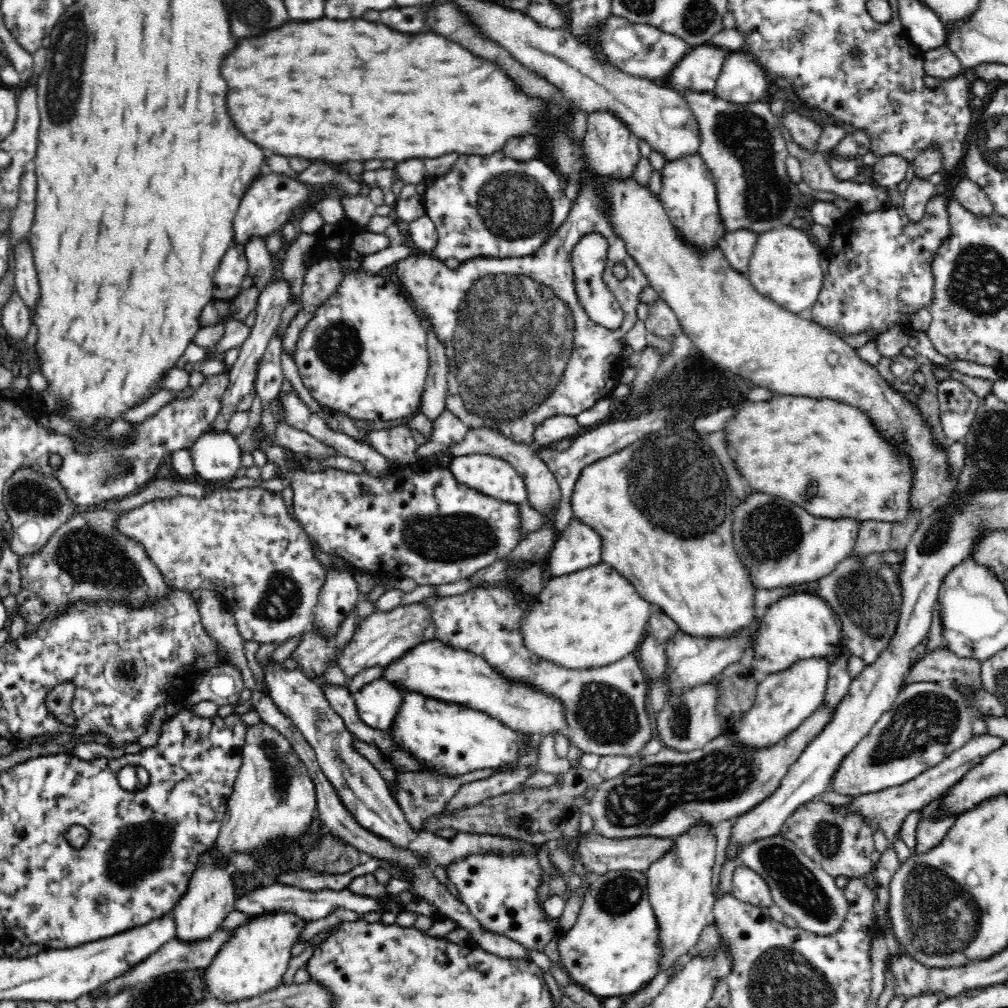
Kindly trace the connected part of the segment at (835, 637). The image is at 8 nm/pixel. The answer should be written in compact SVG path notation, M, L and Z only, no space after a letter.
M792 592L793 594L782 596L777 602L762 610L760 625L755 632L755 645L753 646L752 657L749 658L752 670L762 670L762 672L776 673L786 670L794 662L802 658L832 658L843 646L841 636L841 626L838 617L834 615L832 607L812 592Z

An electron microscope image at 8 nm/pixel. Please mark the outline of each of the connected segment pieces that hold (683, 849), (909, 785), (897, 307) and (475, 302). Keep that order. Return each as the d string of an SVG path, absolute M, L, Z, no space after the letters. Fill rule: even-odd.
M699 822L686 833L680 834L674 838L673 848L668 853L662 854L657 862L651 865L651 868L645 873L647 877L647 889L649 892L649 901L656 920L659 924L660 943L664 952L661 954L661 970L666 970L670 964L674 964L680 956L686 956L692 953L698 943L702 928L714 918L714 865L717 848L717 835L714 825L706 825L706 822Z
M988 733L976 735L969 740L962 748L955 750L948 758L940 761L936 766L929 768L919 774L916 778L904 784L879 789L878 791L861 794L854 797L850 802L835 807L835 814L845 814L845 816L863 816L865 824L873 831L880 830L886 835L889 842L894 840L895 835L901 828L909 813L920 811L932 800L940 798L940 794L946 792L954 783L957 783L969 770L972 770L978 763L995 750L1001 749L1006 744L1006 740L999 736L992 736Z
M952 190L932 196L924 208L922 220L918 222L908 218L904 207L890 206L874 212L856 209L833 225L831 241L826 246L828 271L817 303L812 307L812 321L821 328L839 330L848 336L867 334L875 341L893 326L911 331L914 315L922 309L929 310L934 300L932 261L938 247L951 235L947 202L952 197Z
M584 185L579 190L578 198L571 209L569 215L565 218L562 226L558 227L558 230L554 231L554 234L533 254L526 255L523 257L510 257L510 258L475 258L464 261L459 264L458 268L451 270L448 266L444 265L444 262L436 257L430 257L426 254L414 254L408 255L405 259L398 261L396 264L396 276L398 280L402 282L402 288L408 297L414 300L413 304L420 309L422 317L430 320L430 324L434 326L434 333L438 334L438 338L442 340L442 345L446 347L446 355L448 356L448 369L449 378L448 382L448 396L446 400L446 408L450 412L460 418L464 424L467 424L469 428L480 428L482 426L490 426L498 428L502 434L505 434L508 438L515 440L516 442L532 443L532 434L536 430L537 426L541 424L544 419L550 418L554 415L568 415L578 416L584 410L592 408L596 402L600 400L609 399L613 397L613 391L615 388L622 383L622 373L624 369L624 348L627 347L625 344L625 335L628 330L634 327L634 323L637 322L636 306L640 304L638 301L638 294L648 286L648 279L646 275L642 273L642 269L636 265L636 261L626 251L624 241L612 231L606 215L602 213L602 207L600 207L600 197L598 193L590 187L590 185ZM598 233L608 241L609 250L607 254L607 262L605 263L605 269L603 270L603 281L606 286L614 293L616 300L622 305L624 311L624 320L622 326L617 330L609 330L594 323L587 315L587 312L583 310L582 305L578 303L576 299L576 289L574 286L574 275L573 266L571 263L571 254L573 248L582 240L583 236L587 234ZM617 263L624 264L628 270L628 276L624 280L618 280L618 278L612 275L612 268Z

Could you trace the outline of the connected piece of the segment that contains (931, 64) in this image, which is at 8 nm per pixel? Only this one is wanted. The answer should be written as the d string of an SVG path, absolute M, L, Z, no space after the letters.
M945 44L924 52L923 69L928 76L940 79L942 84L948 84L955 76L965 71Z

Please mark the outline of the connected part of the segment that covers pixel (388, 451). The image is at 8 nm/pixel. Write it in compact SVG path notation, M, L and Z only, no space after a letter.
M405 425L369 432L356 441L374 447L379 454L396 463L409 466L418 461L415 459L418 444L414 441L410 428Z

